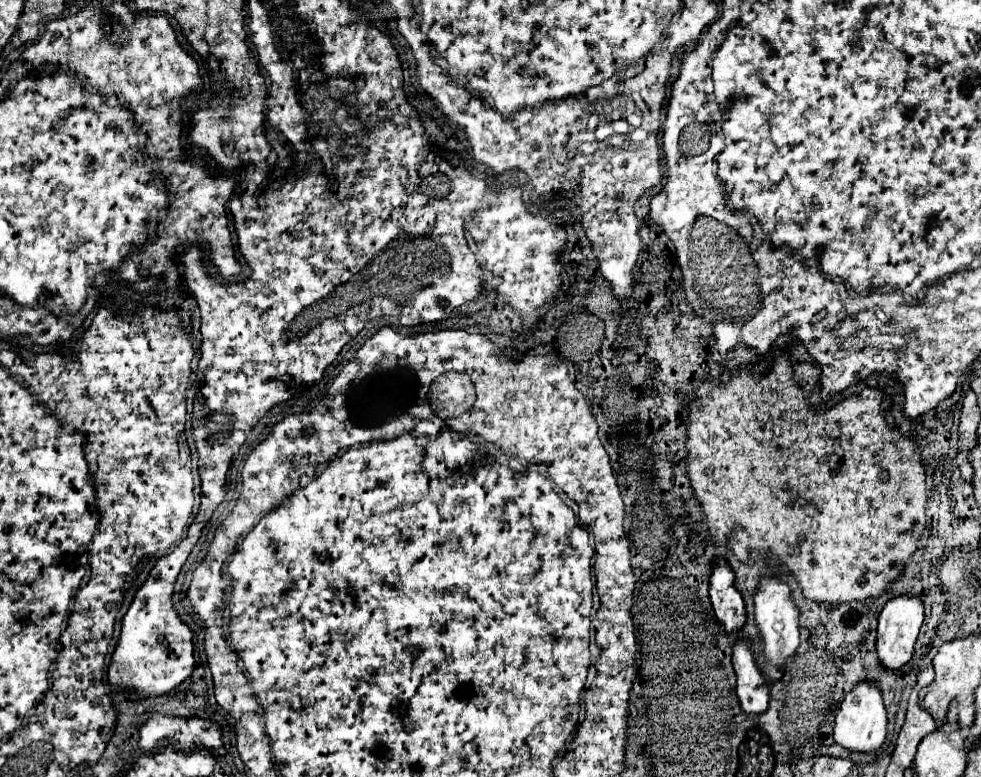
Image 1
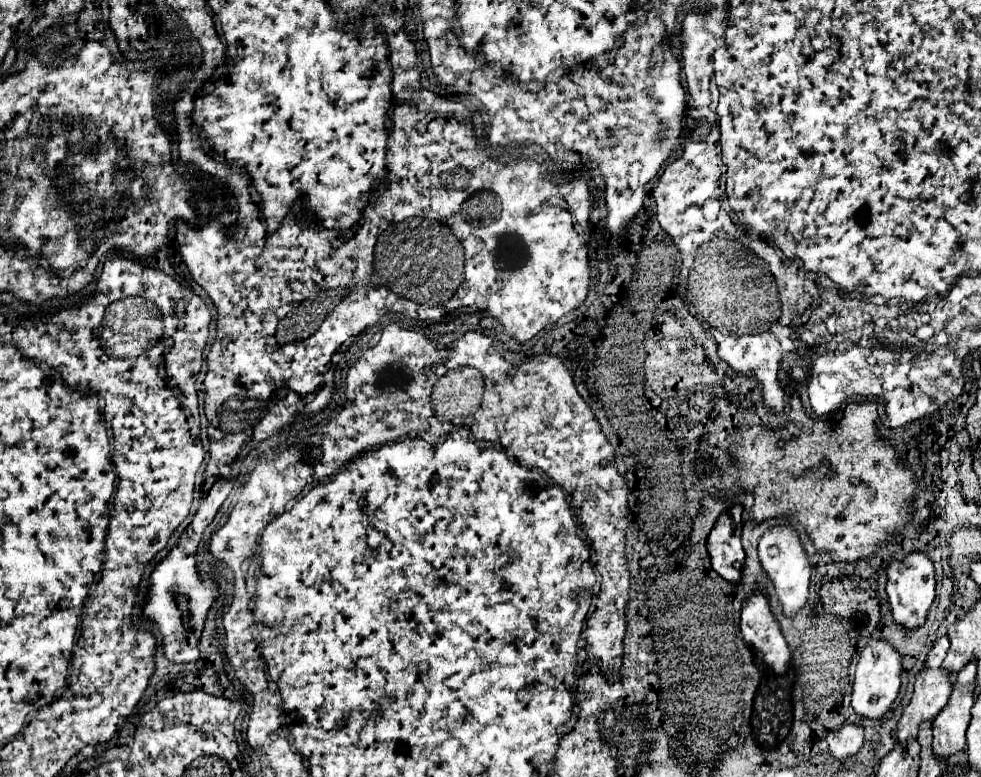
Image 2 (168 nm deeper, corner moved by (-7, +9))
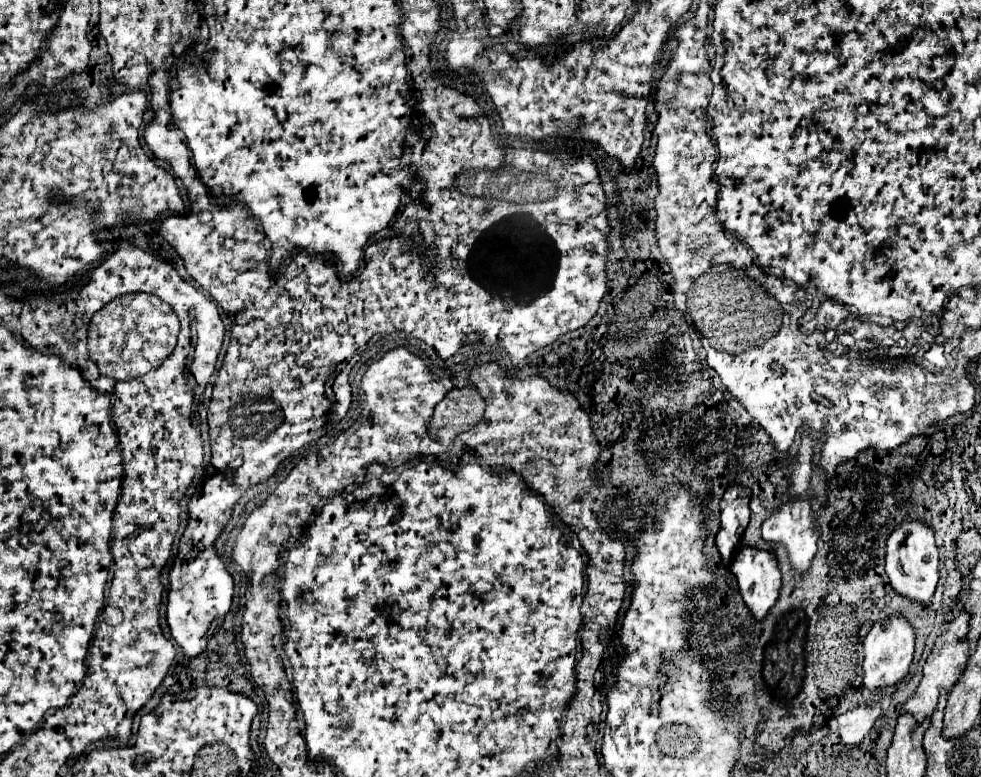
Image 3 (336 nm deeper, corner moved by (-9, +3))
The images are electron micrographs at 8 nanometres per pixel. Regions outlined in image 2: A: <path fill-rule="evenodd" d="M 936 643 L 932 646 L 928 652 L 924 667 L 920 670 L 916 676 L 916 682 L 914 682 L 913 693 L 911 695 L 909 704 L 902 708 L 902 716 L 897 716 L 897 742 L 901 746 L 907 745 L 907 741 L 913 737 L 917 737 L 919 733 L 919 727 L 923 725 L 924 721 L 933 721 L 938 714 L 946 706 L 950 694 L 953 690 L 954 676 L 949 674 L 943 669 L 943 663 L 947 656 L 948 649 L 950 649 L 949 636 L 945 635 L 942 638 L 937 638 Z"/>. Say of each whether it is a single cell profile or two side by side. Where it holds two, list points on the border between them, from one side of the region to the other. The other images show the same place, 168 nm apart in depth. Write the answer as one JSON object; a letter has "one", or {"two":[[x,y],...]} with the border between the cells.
{"A":"one"}

